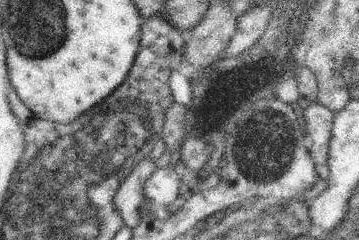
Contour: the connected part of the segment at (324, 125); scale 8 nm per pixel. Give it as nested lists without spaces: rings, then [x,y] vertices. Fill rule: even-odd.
[[[318,102],[309,106],[304,111],[304,115],[307,121],[308,134],[313,141],[310,150],[316,159],[318,174],[328,181],[331,177],[331,142],[337,111],[333,111],[328,106]]]

